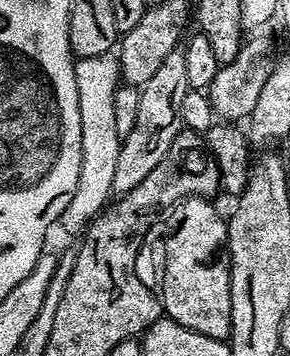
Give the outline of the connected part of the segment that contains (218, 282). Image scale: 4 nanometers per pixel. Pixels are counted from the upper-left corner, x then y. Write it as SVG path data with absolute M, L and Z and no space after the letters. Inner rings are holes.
M185 198L170 211L171 235L167 238L167 275L163 278L163 290L161 289L161 301L163 312L177 324L189 328L193 332L201 332L201 336L210 338L230 339L231 336L231 260L227 257L227 218L219 215L219 210L214 206L214 201L205 198Z

